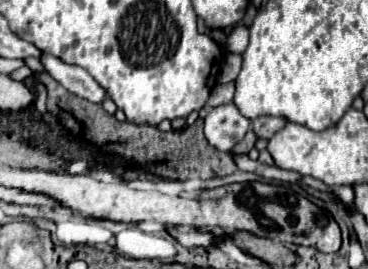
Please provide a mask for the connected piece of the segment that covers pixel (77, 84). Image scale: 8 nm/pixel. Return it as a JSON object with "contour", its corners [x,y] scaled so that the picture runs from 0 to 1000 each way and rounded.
{"contour":[[[122,193],[111,201],[106,230],[117,238],[122,268],[133,268],[193,349],[204,349],[215,364],[231,364],[242,379],[280,379],[291,364],[285,335],[226,253],[177,238],[155,208],[122,201]]]}

